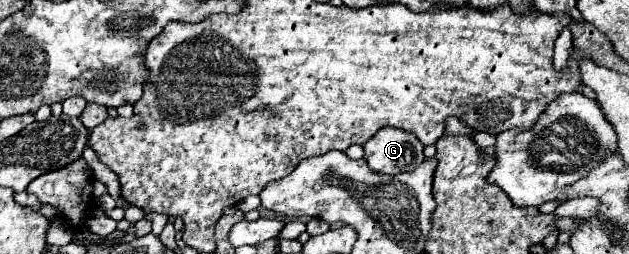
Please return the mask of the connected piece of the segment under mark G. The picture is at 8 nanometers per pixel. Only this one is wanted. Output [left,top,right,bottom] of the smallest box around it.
[364,128,424,172]

